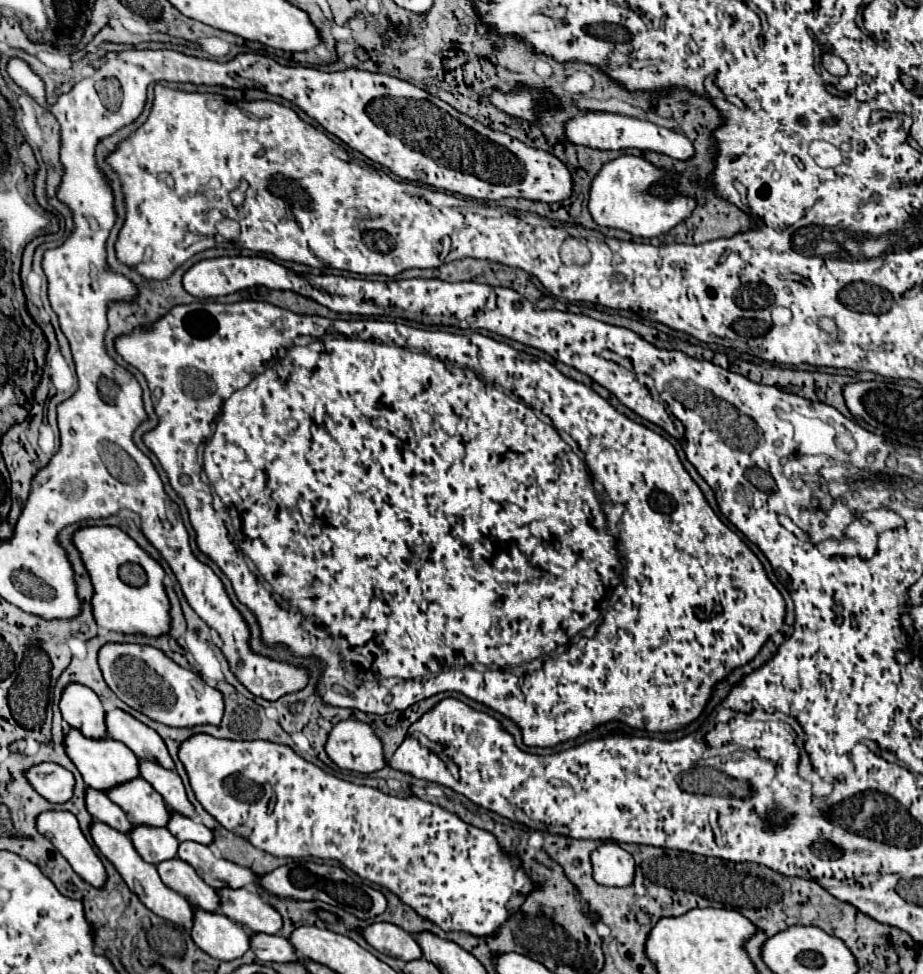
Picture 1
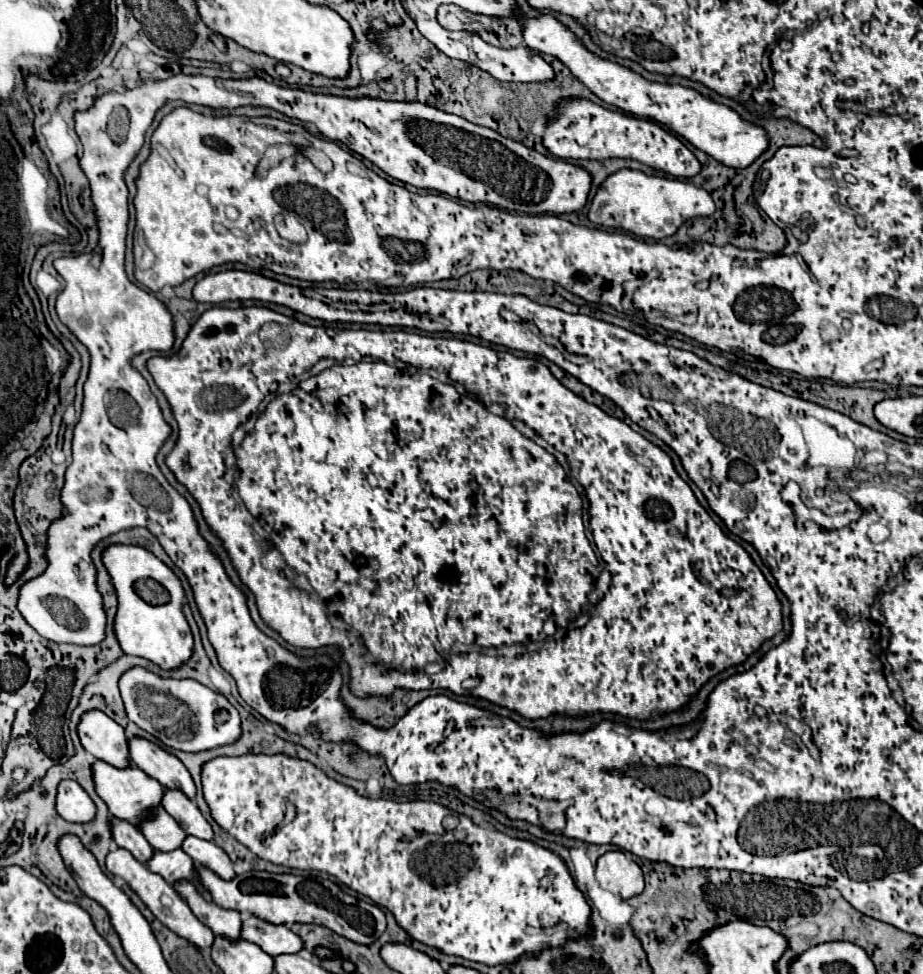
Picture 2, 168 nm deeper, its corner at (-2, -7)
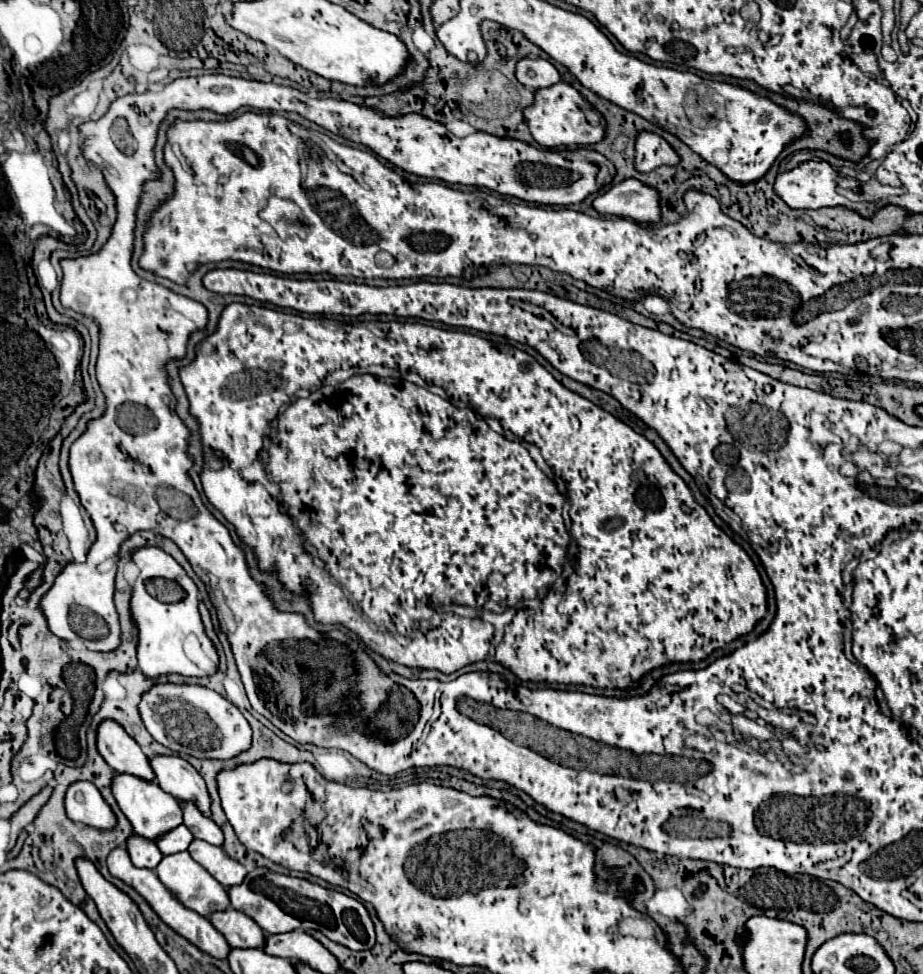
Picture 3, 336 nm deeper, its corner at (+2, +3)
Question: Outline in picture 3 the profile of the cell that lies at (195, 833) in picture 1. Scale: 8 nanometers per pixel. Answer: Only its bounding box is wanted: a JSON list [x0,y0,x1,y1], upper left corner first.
[189,839,247,889]

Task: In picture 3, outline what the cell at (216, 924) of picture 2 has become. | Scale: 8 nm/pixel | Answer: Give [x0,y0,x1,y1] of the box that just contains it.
[209,909,265,949]

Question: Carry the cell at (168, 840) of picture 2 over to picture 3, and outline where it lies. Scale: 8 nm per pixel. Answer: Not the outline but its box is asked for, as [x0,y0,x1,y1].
[157,825,193,855]

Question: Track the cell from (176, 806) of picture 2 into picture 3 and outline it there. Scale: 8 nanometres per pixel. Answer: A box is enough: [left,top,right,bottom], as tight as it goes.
[181,801,223,847]

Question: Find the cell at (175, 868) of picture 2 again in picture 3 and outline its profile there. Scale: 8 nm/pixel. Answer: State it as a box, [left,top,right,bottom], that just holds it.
[155,851,231,917]

